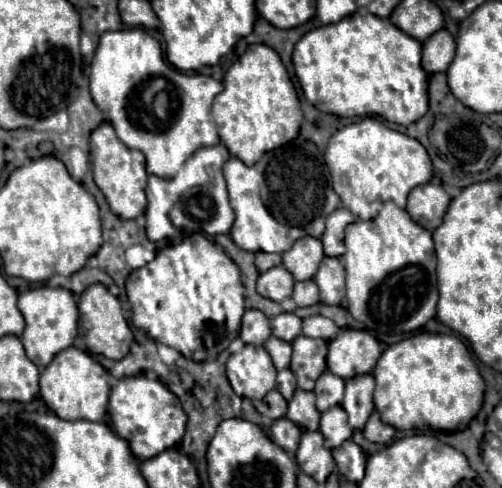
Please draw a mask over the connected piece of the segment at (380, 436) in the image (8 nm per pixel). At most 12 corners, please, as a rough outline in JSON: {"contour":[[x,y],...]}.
{"contour":[[374,411],[364,427],[364,437],[378,445],[390,443],[396,429],[382,423]]}

